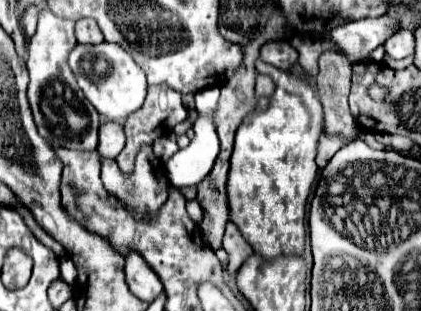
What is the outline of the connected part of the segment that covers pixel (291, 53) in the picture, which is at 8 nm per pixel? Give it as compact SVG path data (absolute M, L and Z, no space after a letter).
M274 40L264 44L264 48L260 48L260 58L280 70L290 70L296 60L298 60L298 52L292 48L290 42L286 40Z

